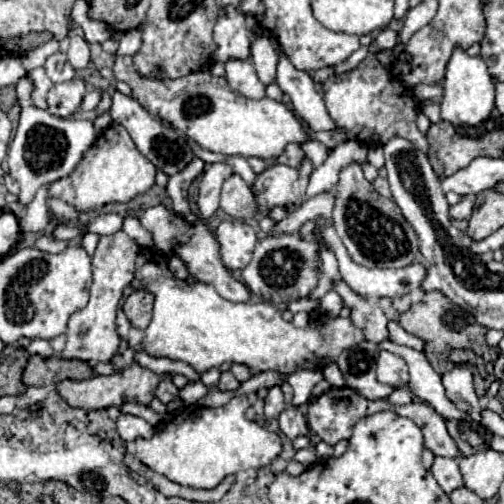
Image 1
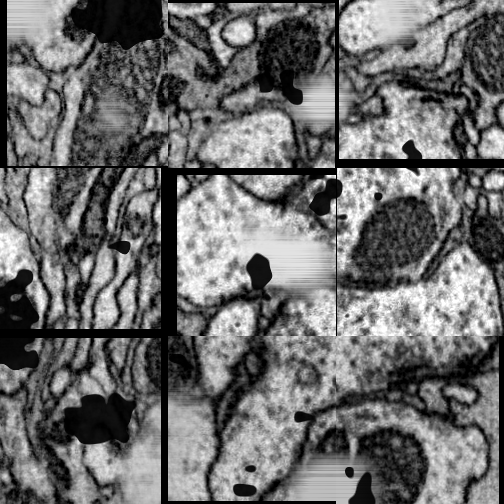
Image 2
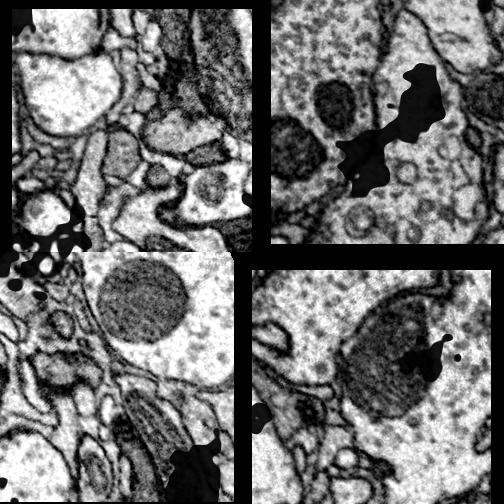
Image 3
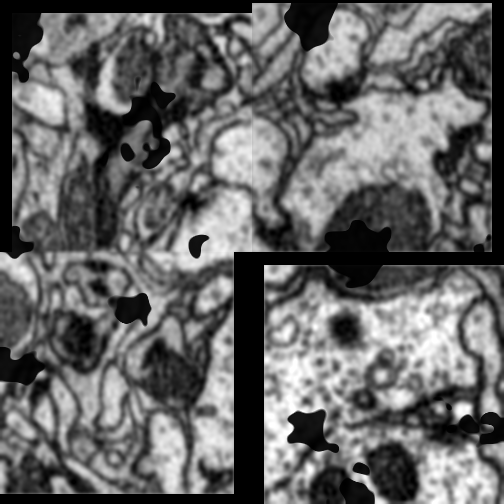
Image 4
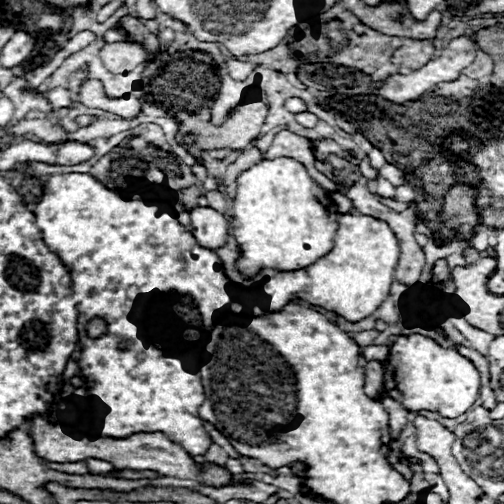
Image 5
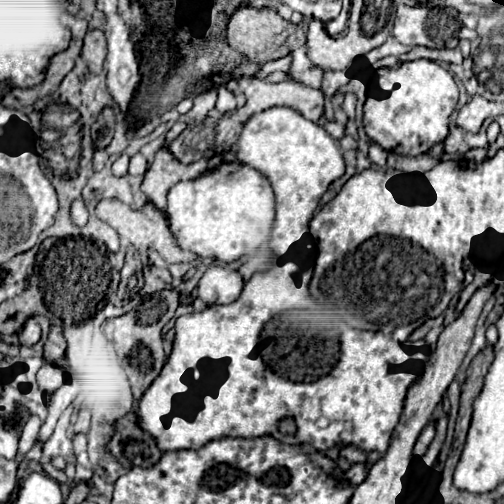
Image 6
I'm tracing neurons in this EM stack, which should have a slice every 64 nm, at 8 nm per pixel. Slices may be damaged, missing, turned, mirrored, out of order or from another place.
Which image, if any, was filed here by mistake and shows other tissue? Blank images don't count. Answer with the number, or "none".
1

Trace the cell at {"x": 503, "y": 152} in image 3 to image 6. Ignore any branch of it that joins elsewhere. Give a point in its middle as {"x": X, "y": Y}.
{"x": 220, "y": 285}

